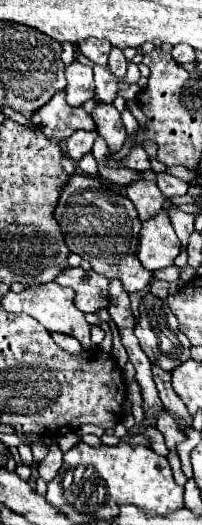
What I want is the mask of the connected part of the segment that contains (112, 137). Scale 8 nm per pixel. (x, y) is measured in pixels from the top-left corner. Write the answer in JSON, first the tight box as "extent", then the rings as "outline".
{"extent":[91,106,127,154],"outline":[[[95,106],[91,118],[97,124],[97,132],[105,138],[109,152],[115,154],[123,148],[123,144],[127,142],[127,132],[125,126],[121,122],[119,112],[115,110],[115,106]]]}

